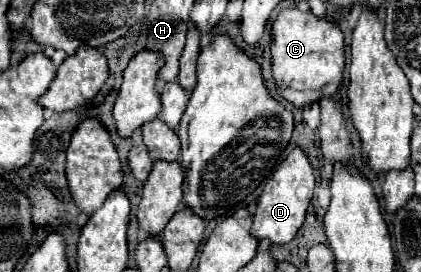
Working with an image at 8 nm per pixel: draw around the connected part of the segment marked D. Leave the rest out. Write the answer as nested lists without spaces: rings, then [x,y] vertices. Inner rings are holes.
[[[297,147],[277,167],[277,171],[267,181],[261,197],[257,199],[257,209],[253,213],[251,235],[255,239],[259,239],[259,241],[261,239],[269,239],[273,245],[289,243],[297,235],[297,231],[301,229],[301,225],[305,221],[305,213],[307,213],[309,201],[313,197],[313,189],[315,189],[313,169],[309,165],[307,155]]]

